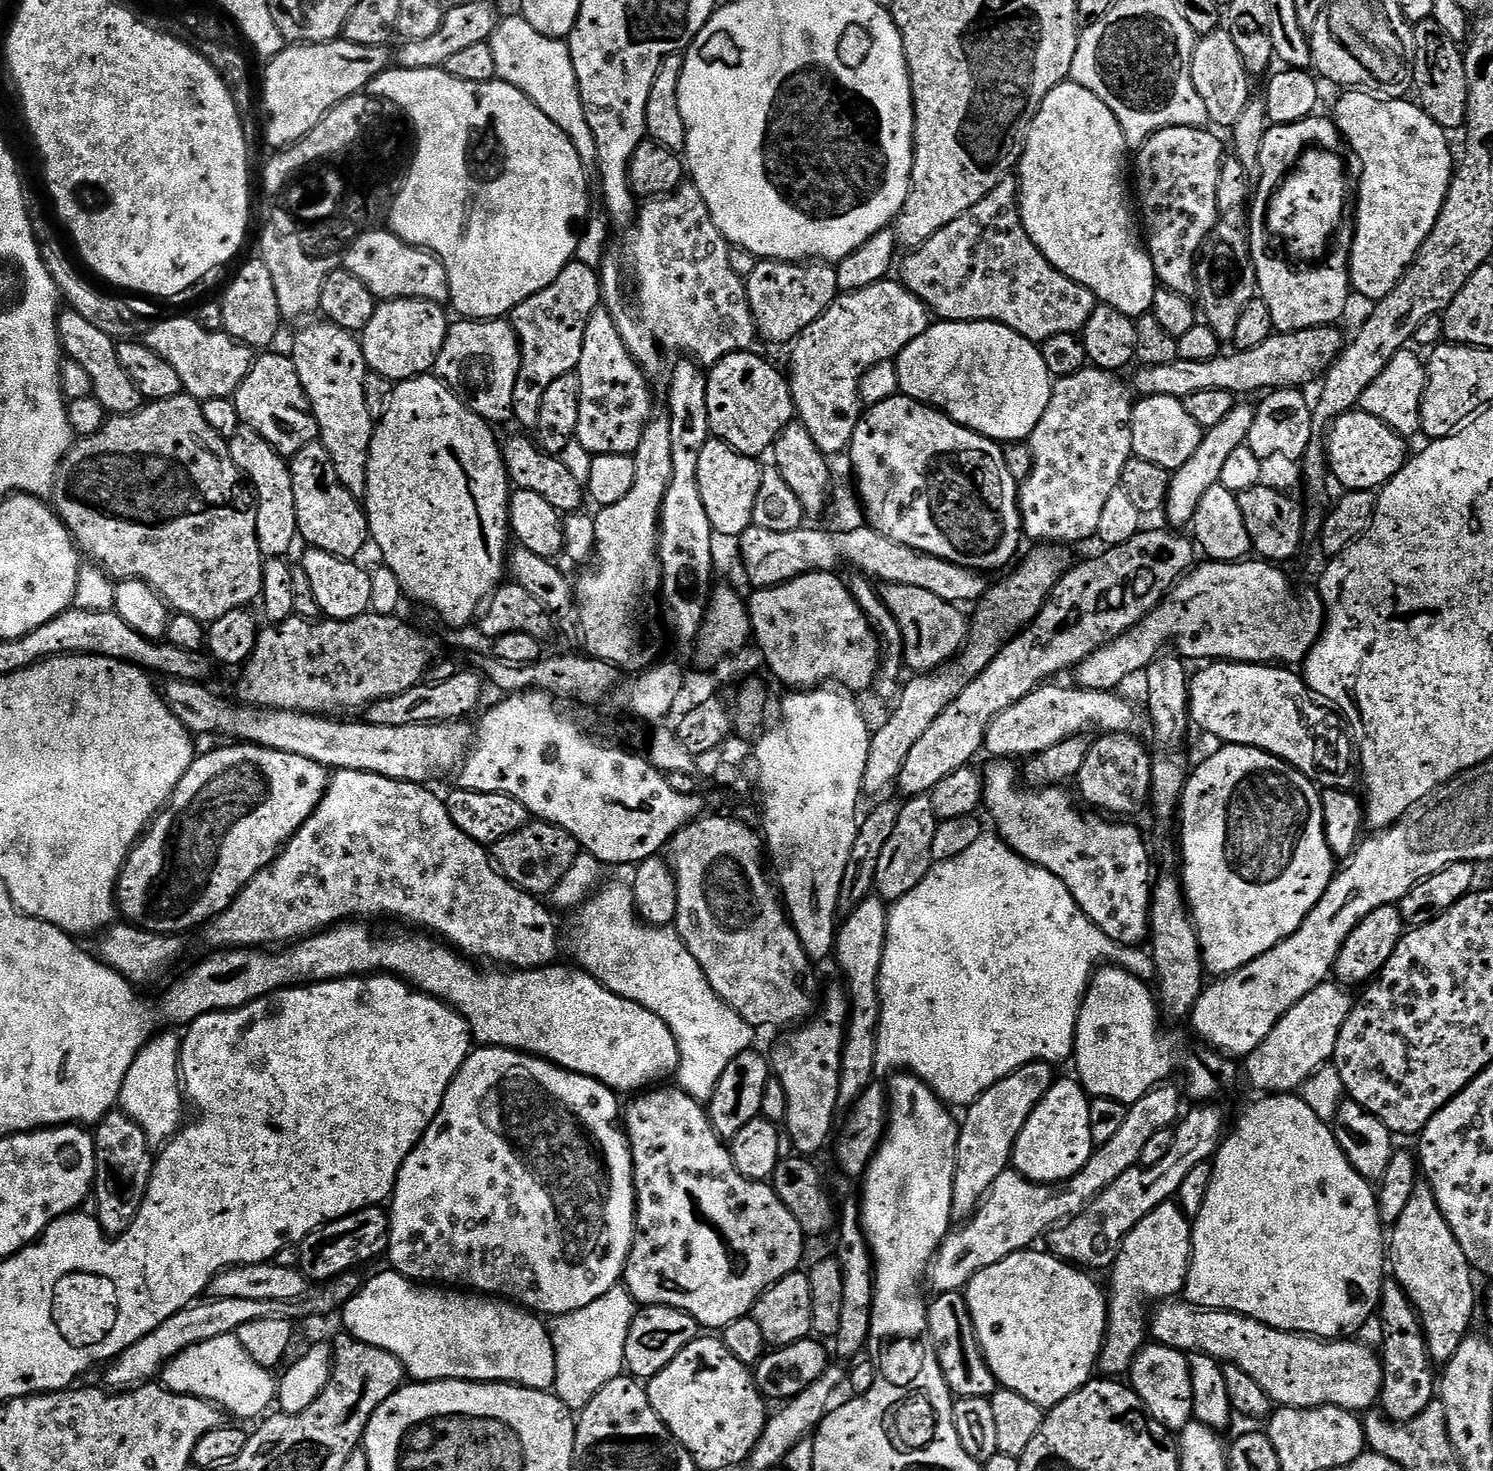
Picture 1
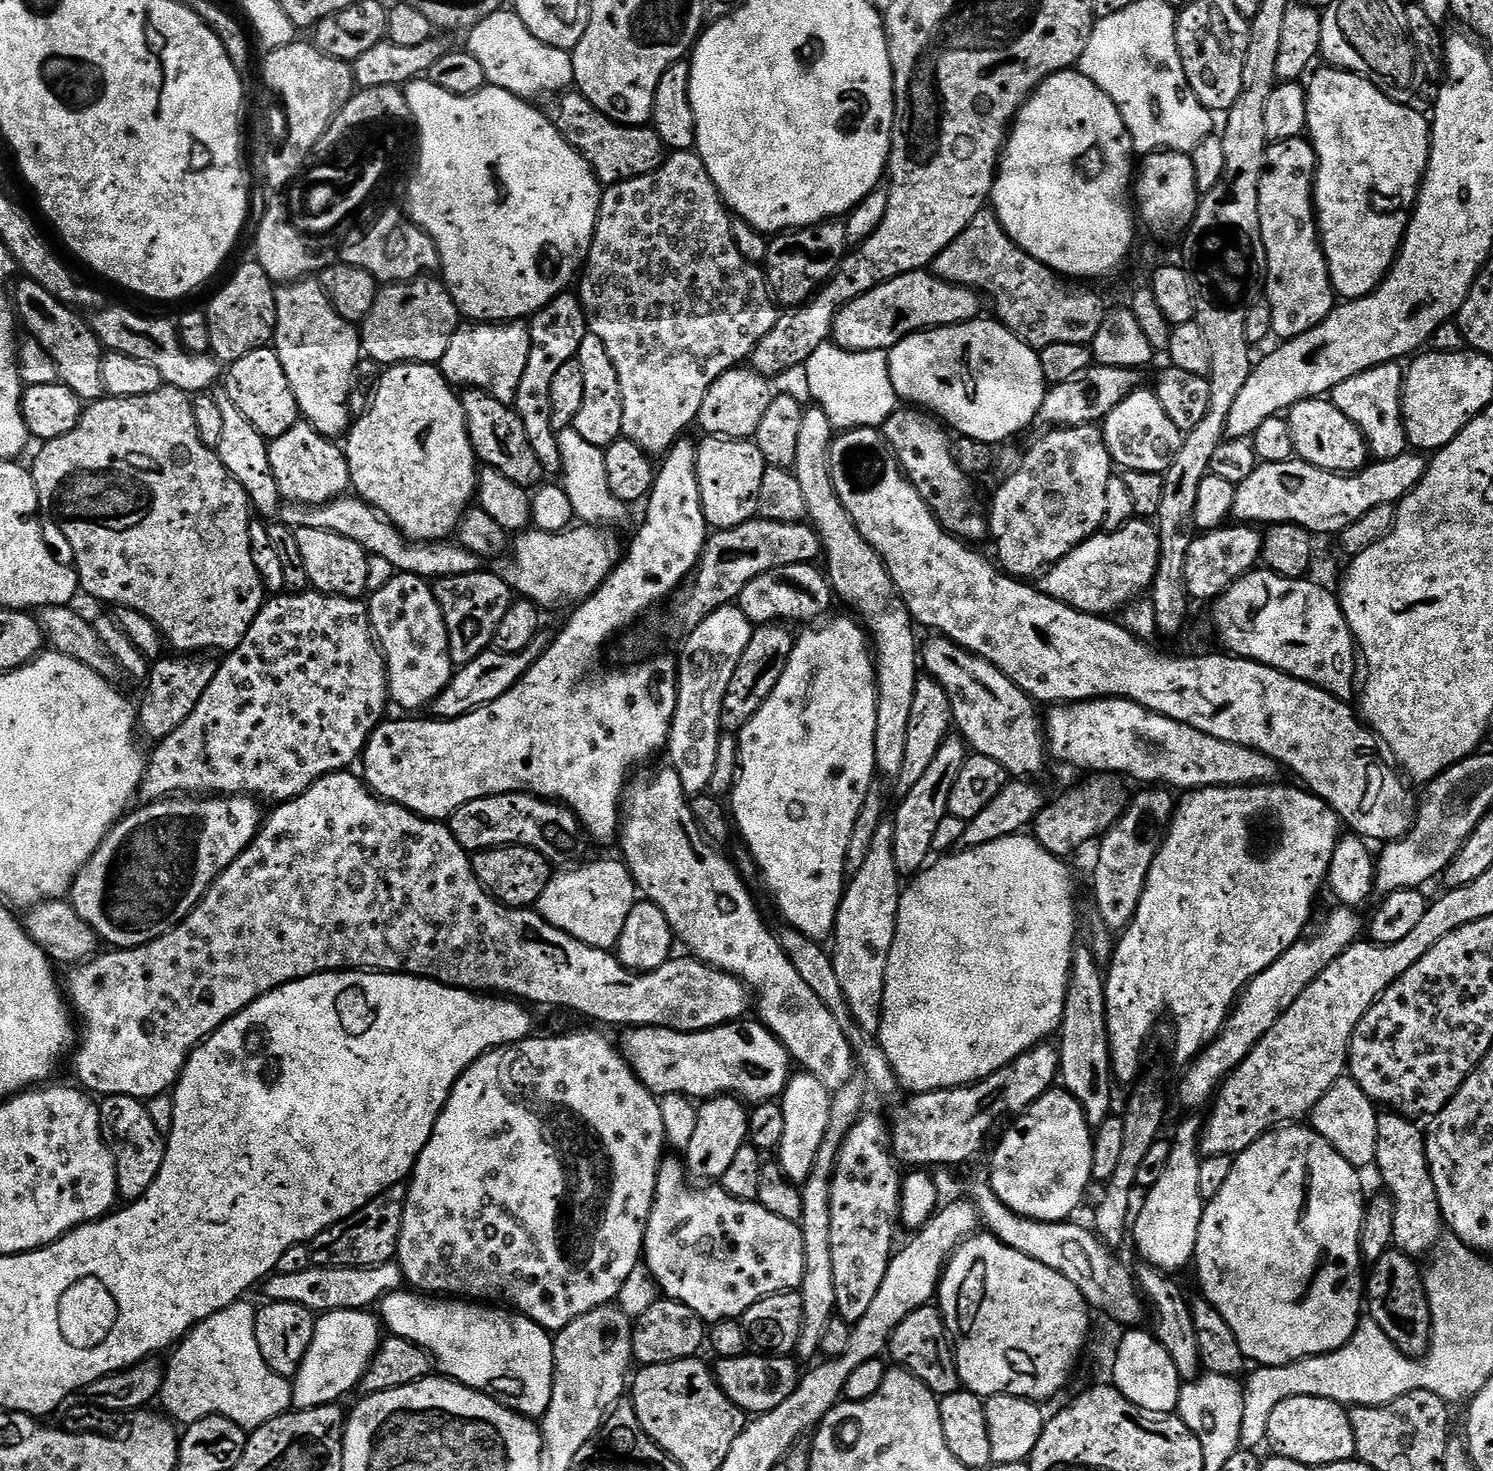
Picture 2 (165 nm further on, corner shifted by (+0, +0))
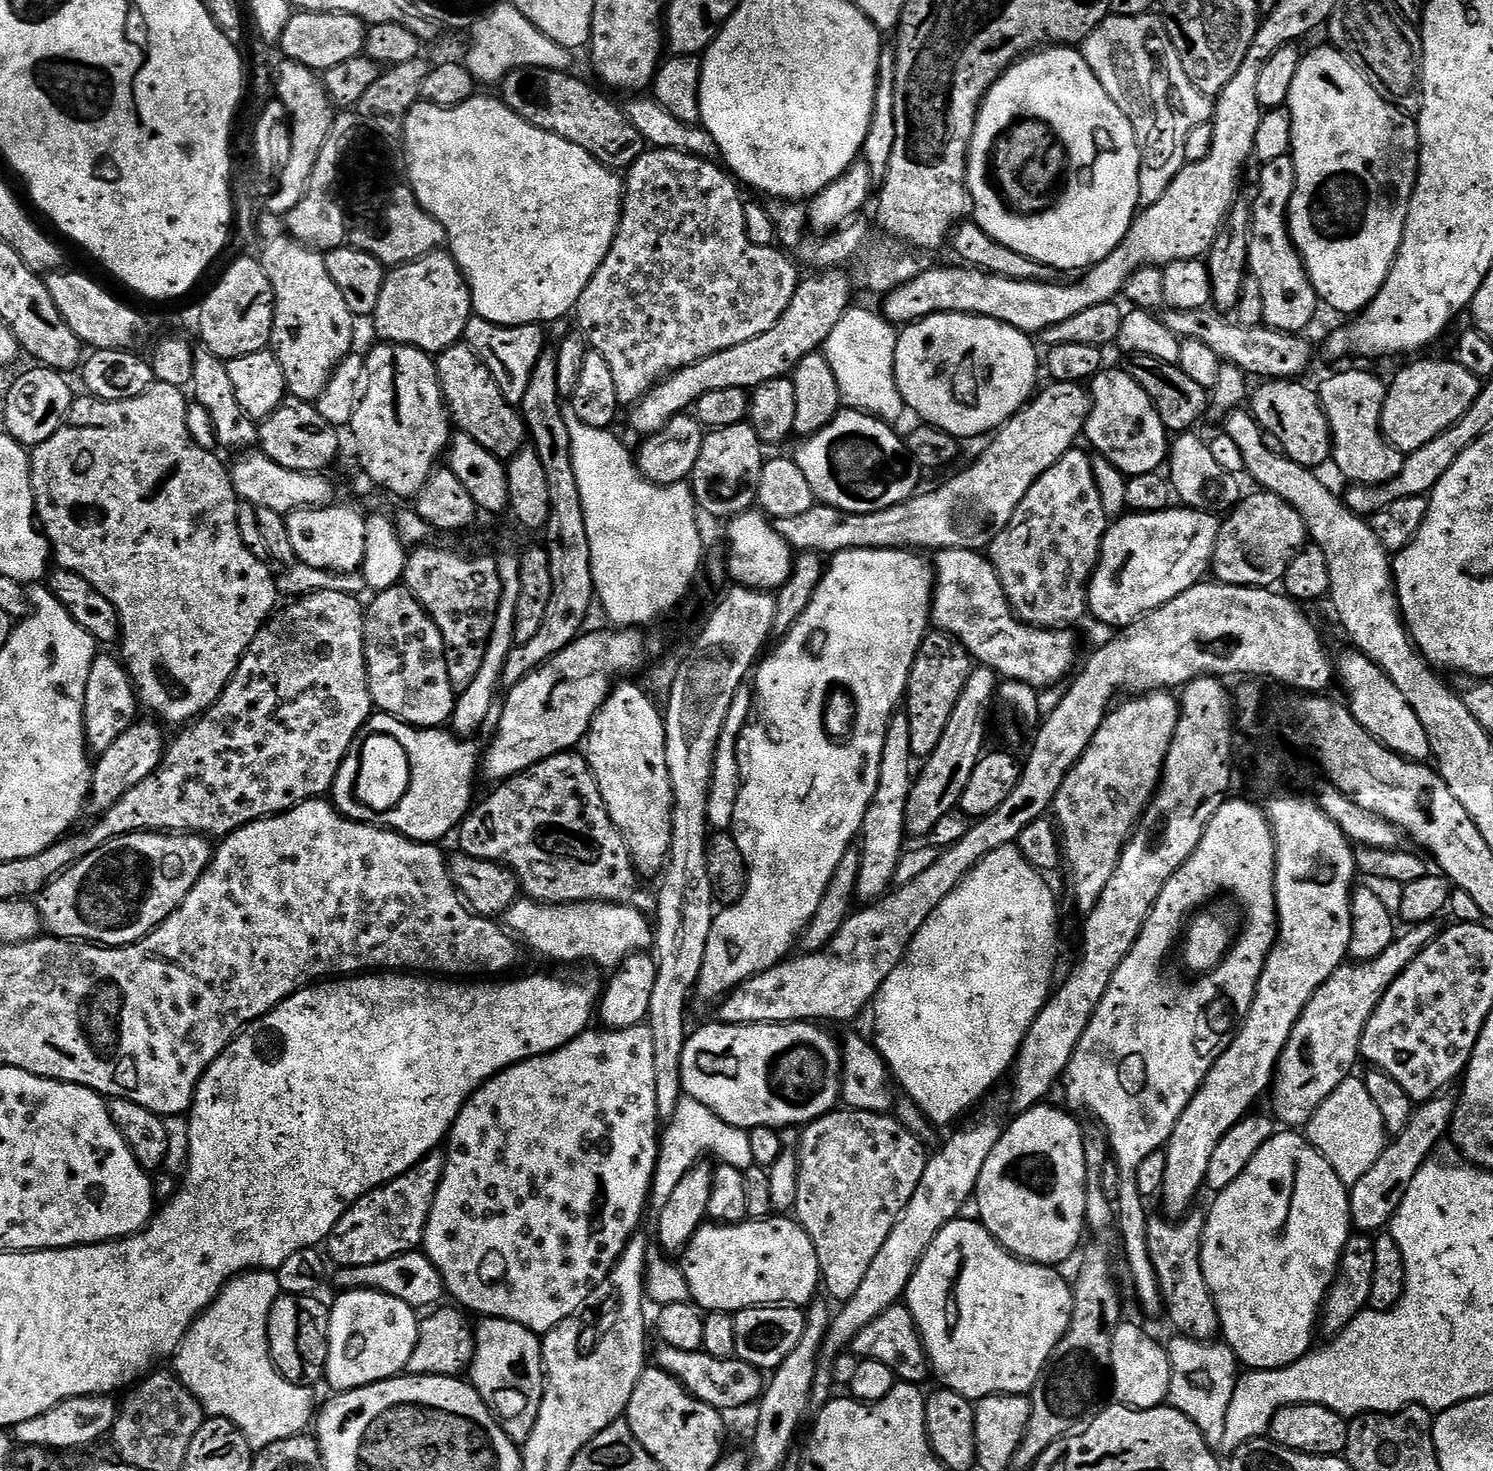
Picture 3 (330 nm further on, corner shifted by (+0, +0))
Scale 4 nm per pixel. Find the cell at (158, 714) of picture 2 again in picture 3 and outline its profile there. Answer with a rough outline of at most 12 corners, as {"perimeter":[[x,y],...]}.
{"perimeter":[[137,719],[92,770],[87,811],[103,816],[150,778],[166,739]]}

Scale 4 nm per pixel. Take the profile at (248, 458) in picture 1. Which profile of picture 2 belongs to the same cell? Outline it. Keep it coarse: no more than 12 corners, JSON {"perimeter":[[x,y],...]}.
{"perimeter":[[226,390],[222,466],[243,486],[261,517],[275,517],[282,497],[270,468],[269,441]]}

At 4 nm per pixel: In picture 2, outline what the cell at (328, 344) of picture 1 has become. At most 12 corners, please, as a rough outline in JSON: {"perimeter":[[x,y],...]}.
{"perimeter":[[319,279],[276,288],[274,347],[301,417],[354,423],[357,325]]}

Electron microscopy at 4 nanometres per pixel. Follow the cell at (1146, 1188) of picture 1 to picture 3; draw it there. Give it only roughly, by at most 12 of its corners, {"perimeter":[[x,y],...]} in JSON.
{"perimeter":[[1409,927],[1306,1002],[1270,1088],[1303,1129],[1353,1075],[1366,1022],[1438,935]]}

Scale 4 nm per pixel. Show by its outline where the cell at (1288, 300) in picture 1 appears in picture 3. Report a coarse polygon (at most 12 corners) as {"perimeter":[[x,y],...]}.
{"perimeter":[[1291,155],[1259,169],[1248,272],[1264,324],[1303,333],[1318,301],[1288,232]]}

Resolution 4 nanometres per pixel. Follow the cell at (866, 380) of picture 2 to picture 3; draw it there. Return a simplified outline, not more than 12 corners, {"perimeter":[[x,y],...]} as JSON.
{"perimeter":[[849,307],[822,351],[845,409],[896,422],[897,329]]}

